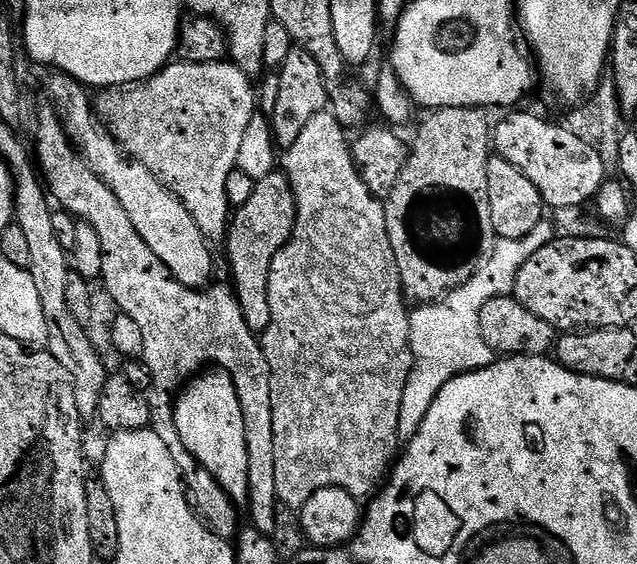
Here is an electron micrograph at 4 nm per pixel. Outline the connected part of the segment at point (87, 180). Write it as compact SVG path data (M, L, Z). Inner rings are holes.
M41 109L40 126L34 133L34 139L34 158L48 194L61 211L90 224L90 228L98 232L104 253L100 273L102 283L116 301L116 310L134 320L142 330L145 344L142 361L152 377L152 389L146 394L152 417L150 428L166 444L174 464L178 464L192 513L220 538L232 540L237 537L238 506L228 498L215 476L200 466L186 450L175 427L174 395L205 368L219 368L233 378L238 400L241 401L242 416L245 417L249 454L248 502L252 506L250 522L261 534L271 535L275 528L277 500L274 488L274 412L272 408L266 408L264 400L264 365L268 361L261 339L253 334L242 316L233 287L212 284L201 290L192 290L183 286L164 267L162 260L146 248L146 240L142 240L134 224L130 224L130 216L126 216L126 208L118 204L118 196L110 192L107 184L89 168L79 150L72 145L55 109Z

